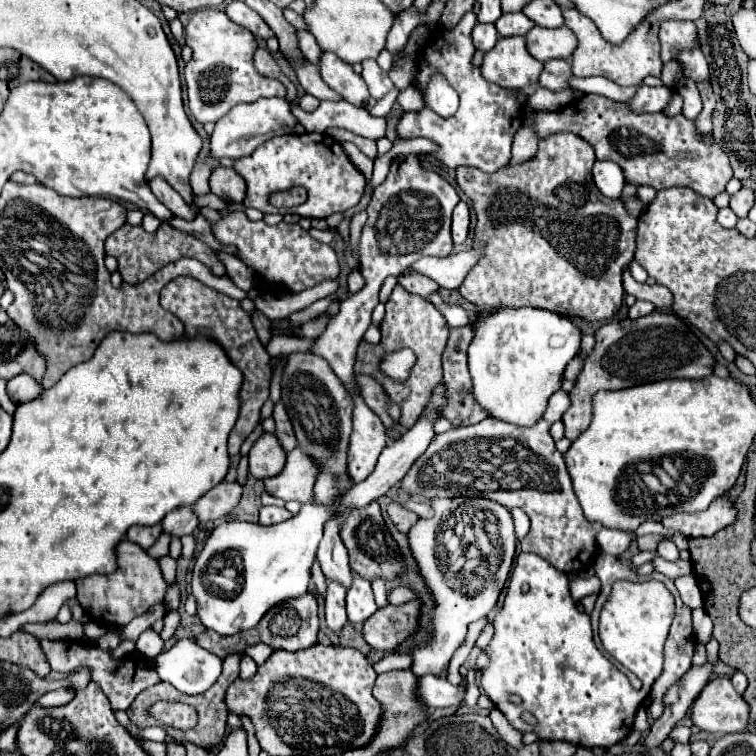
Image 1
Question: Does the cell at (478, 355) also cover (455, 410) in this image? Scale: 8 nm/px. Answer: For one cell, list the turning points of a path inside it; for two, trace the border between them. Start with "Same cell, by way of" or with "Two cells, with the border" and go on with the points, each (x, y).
Two cells, with the border (474, 325), (474, 336), (467, 348), (468, 371), (472, 380), (474, 399), (485, 410), (488, 417)

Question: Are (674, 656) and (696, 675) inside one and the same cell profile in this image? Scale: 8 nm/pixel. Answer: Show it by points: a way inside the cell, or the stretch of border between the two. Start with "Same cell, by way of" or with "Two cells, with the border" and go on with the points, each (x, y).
Two cells, with the border (655, 720), (660, 718), (664, 712), (662, 699), (665, 692), (673, 684), (676, 684), (692, 665)

